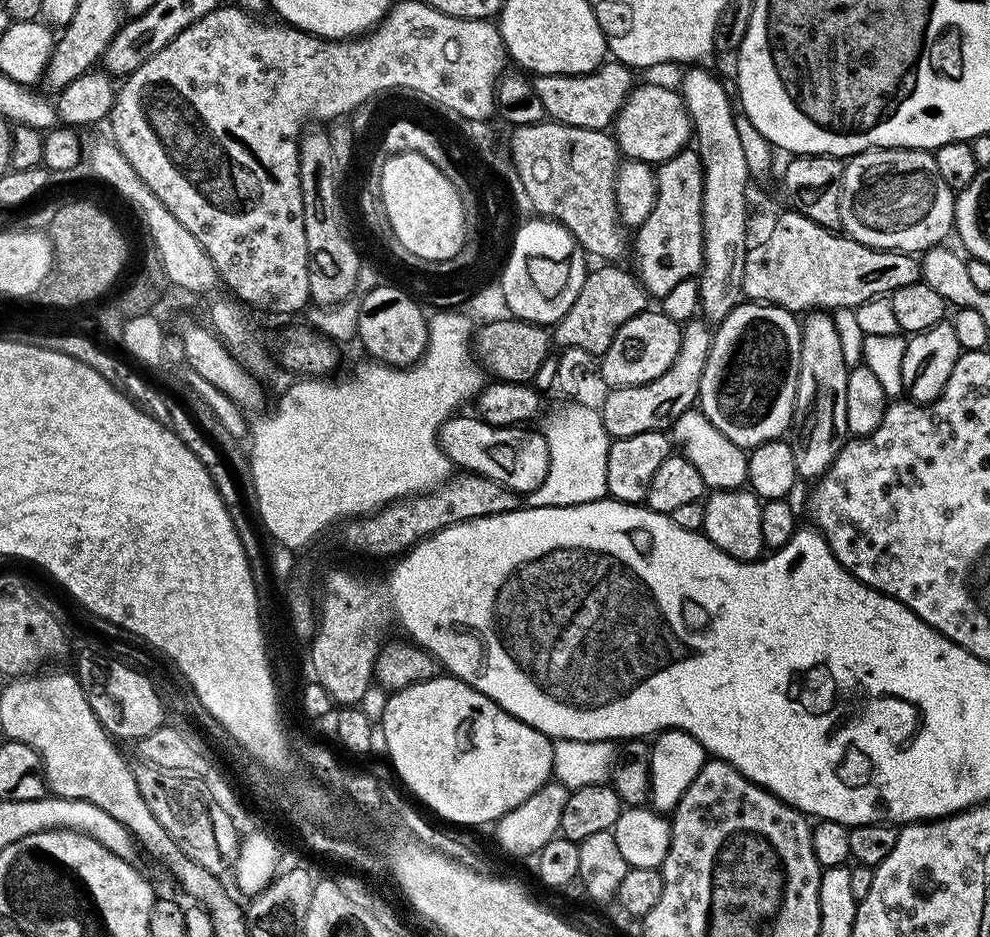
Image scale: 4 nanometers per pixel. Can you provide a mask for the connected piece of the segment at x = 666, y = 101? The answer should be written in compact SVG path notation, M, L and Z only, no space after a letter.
M637 83L616 115L614 139L617 148L629 160L641 160L659 166L685 151L693 139L693 124L681 93L664 84Z

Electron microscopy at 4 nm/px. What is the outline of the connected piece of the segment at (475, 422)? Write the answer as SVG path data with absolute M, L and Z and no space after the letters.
M464 414L452 415L437 432L437 444L445 459L455 467L473 475L488 477L519 496L533 492L546 480L549 444L541 431L526 426L494 427L474 414L460 415Z

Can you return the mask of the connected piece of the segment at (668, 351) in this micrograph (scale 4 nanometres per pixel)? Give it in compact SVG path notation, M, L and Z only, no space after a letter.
M645 310L623 324L599 361L601 376L612 388L628 388L631 384L648 384L651 380L657 380L666 374L680 353L681 325L670 319L663 310L652 311Z

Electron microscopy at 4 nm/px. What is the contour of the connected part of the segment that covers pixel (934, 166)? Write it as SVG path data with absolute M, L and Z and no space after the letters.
M873 148L870 152L859 152L857 156L851 157L844 166L844 182L840 193L840 228L848 236L857 242L865 244L867 247L876 249L895 249L897 252L907 252L911 254L923 254L929 248L936 245L943 245L947 236L954 232L956 223L956 197L950 186L946 186L942 174L938 174L938 162L931 151L918 148Z

